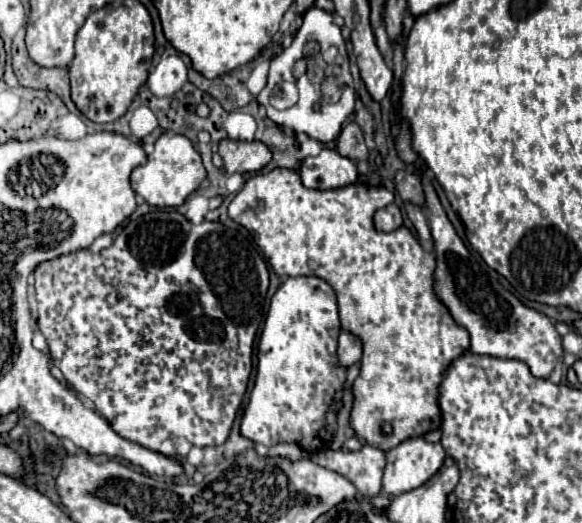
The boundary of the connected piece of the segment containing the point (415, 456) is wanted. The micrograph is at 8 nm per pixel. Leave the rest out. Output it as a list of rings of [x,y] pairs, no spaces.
[[[411,438],[388,450],[385,492],[391,496],[415,490],[423,486],[445,460],[441,444],[425,442],[423,438]]]

